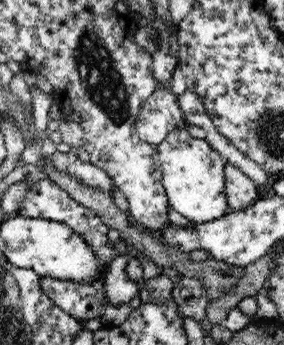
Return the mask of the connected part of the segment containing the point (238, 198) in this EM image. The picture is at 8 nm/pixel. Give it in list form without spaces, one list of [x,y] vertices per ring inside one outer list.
[[[227,162],[225,164],[225,193],[228,208],[233,211],[245,210],[255,204],[261,197],[261,192],[254,185],[253,180],[248,178],[243,171]]]

